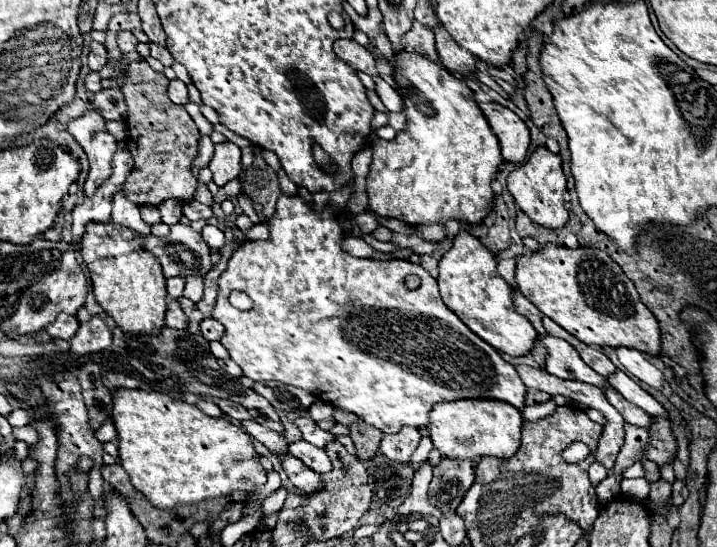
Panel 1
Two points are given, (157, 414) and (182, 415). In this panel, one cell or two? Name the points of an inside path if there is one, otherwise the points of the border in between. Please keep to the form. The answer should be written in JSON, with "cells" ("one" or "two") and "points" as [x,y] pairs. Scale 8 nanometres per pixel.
{"cells":"one","points":[[169,419]]}

